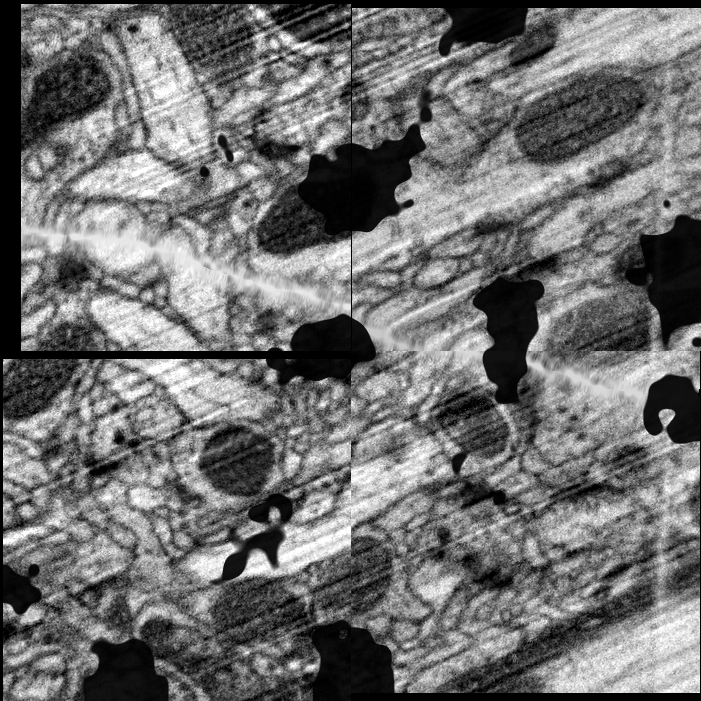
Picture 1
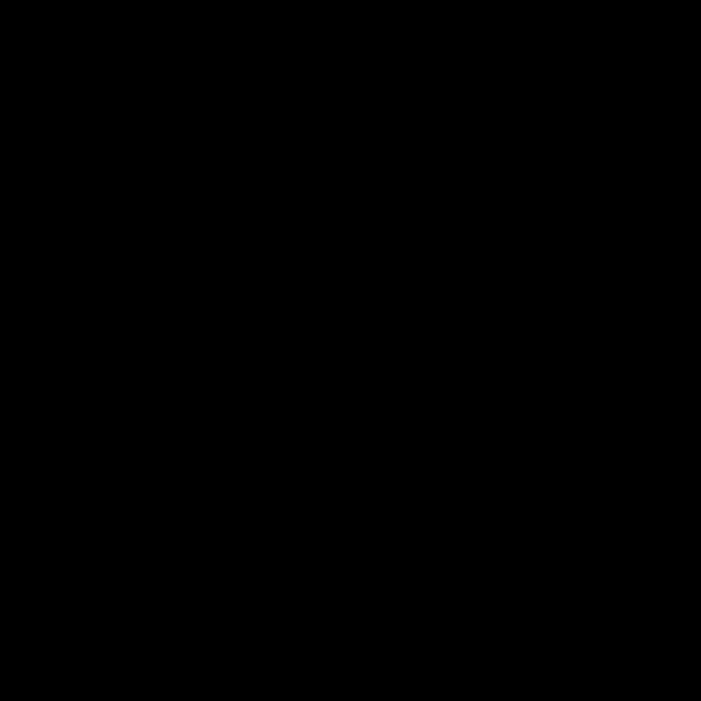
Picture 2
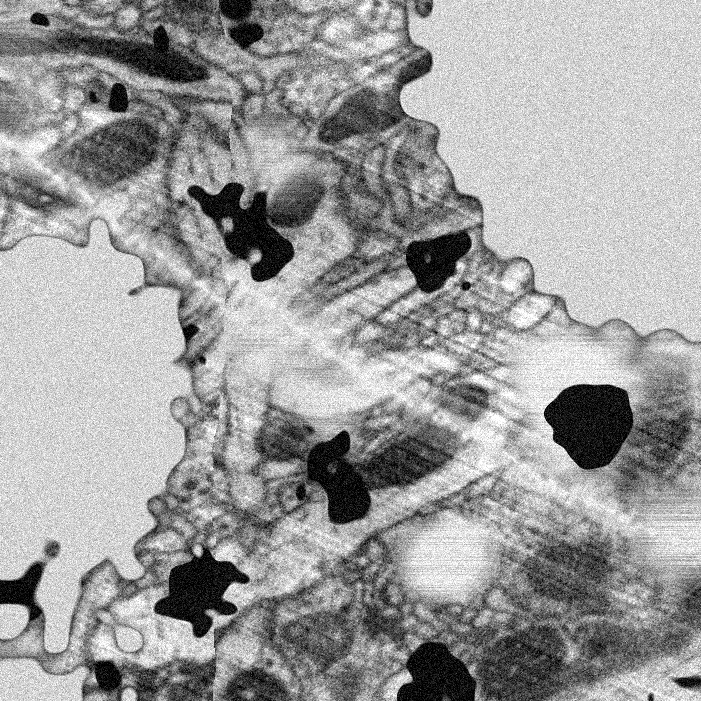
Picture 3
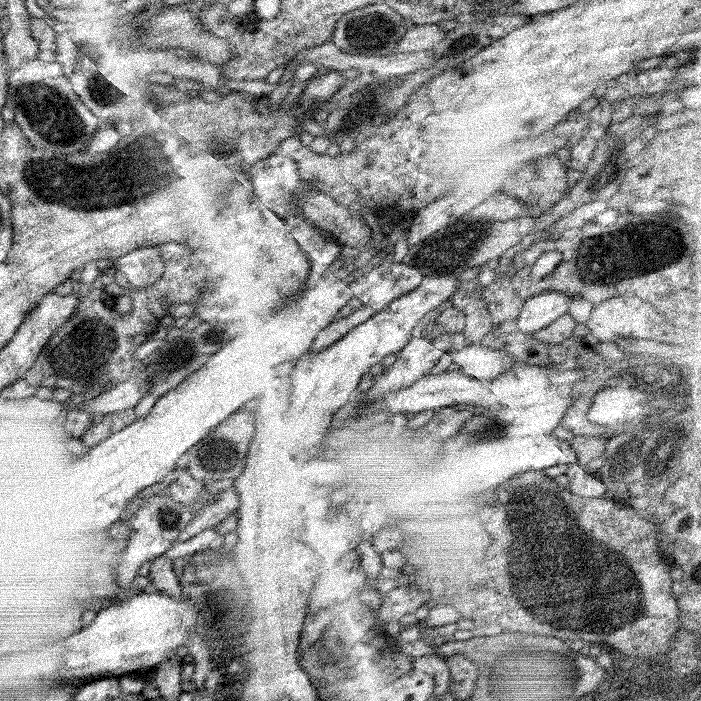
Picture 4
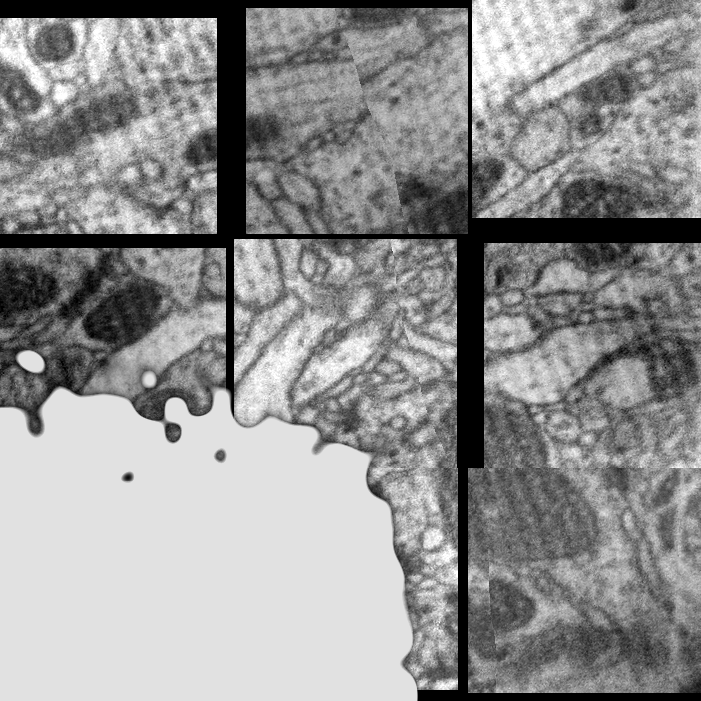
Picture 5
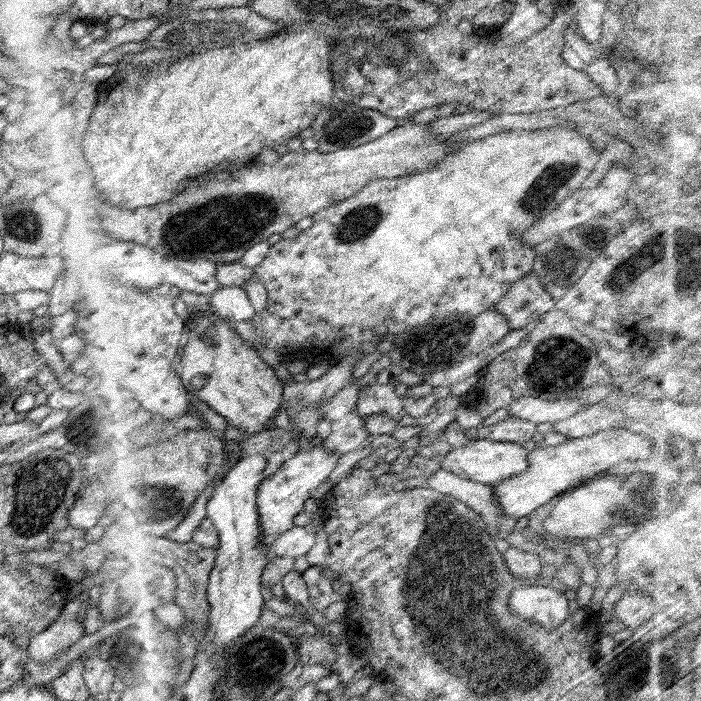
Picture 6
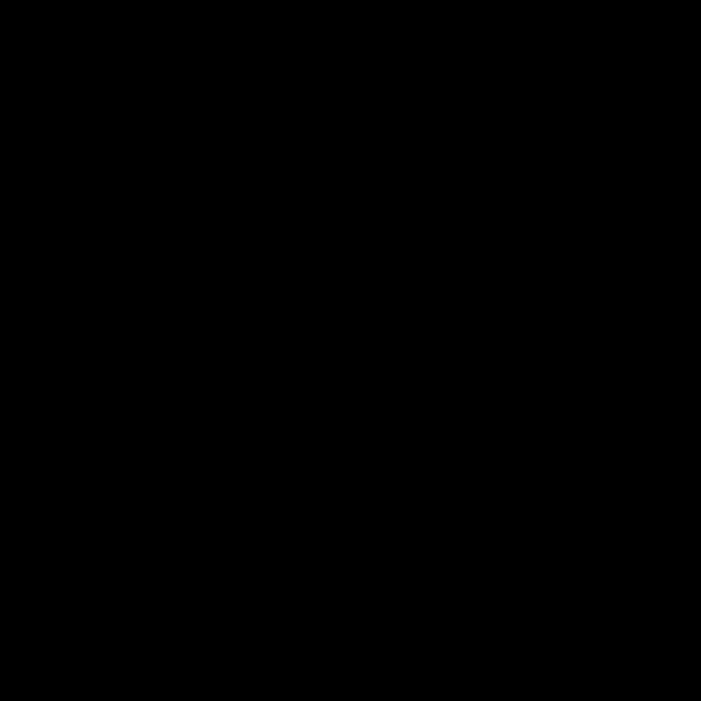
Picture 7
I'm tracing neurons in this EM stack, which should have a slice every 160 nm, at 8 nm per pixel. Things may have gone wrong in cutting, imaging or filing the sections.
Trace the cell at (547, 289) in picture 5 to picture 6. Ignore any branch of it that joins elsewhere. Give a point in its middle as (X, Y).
(531, 409)

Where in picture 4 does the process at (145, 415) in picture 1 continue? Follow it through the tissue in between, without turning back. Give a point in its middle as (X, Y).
(222, 455)

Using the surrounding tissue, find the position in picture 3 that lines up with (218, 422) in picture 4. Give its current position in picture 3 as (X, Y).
(198, 425)

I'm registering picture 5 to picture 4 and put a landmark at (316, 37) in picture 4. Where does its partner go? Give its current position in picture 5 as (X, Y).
(331, 28)

